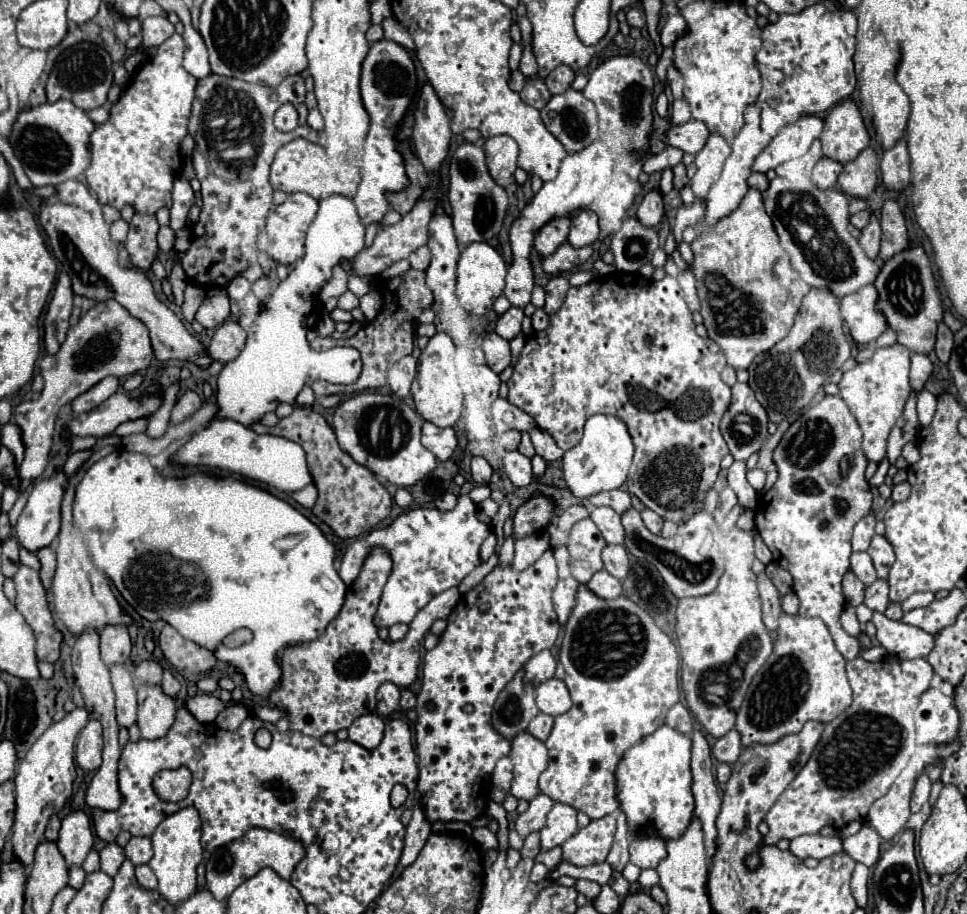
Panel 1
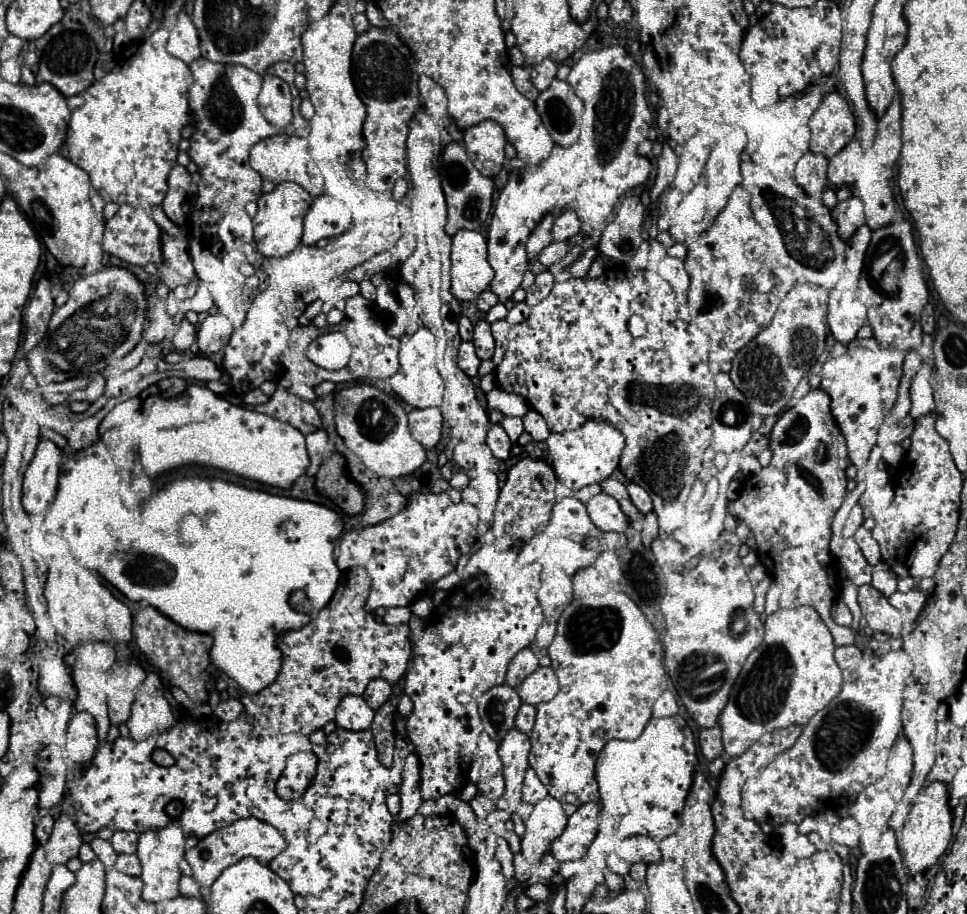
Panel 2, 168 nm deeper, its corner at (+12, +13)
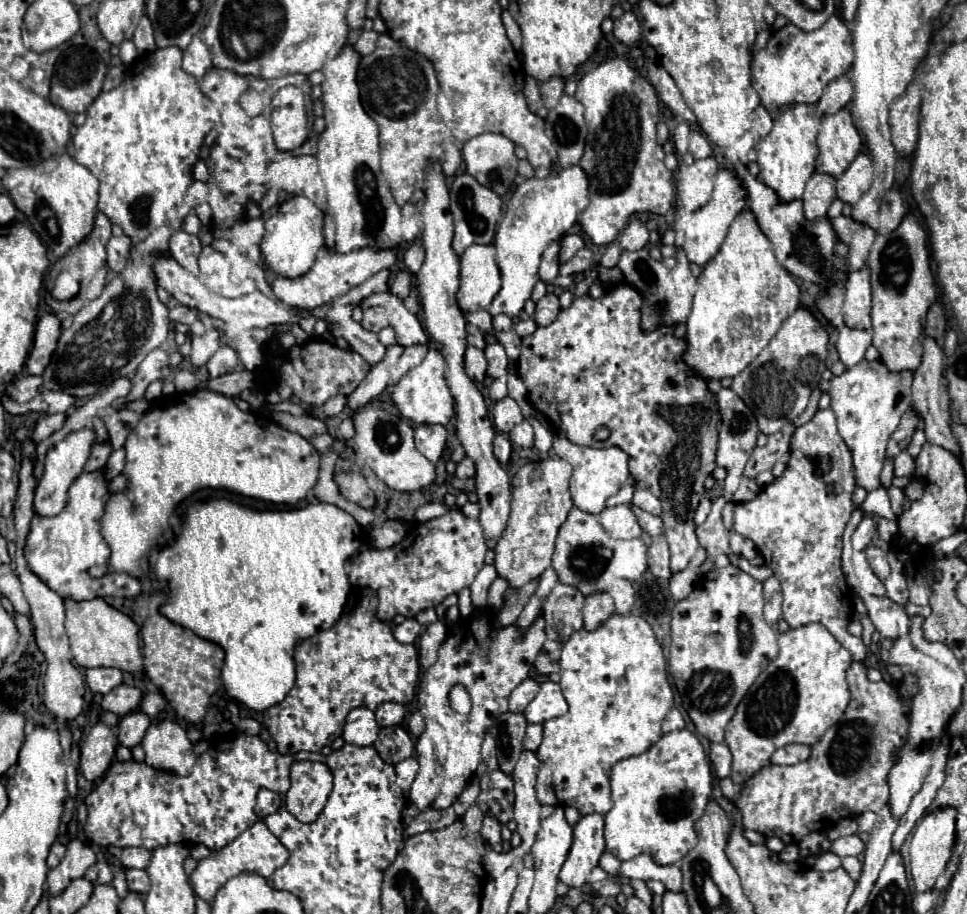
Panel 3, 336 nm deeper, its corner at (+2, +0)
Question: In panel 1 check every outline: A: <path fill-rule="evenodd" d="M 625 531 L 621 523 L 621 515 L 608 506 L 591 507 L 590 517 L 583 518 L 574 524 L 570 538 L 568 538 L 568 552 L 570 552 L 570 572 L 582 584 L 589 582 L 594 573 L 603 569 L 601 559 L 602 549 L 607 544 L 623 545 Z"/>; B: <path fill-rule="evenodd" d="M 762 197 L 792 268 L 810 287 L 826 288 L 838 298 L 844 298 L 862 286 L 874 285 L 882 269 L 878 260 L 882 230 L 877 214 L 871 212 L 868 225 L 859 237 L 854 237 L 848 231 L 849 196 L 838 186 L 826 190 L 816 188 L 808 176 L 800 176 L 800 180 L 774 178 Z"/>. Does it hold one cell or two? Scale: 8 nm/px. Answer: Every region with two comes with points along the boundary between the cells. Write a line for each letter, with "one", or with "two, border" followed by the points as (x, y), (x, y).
A: two, border (590, 517), (598, 530), (607, 543)
B: two, border (857, 238), (863, 250), (870, 257), (877, 260)

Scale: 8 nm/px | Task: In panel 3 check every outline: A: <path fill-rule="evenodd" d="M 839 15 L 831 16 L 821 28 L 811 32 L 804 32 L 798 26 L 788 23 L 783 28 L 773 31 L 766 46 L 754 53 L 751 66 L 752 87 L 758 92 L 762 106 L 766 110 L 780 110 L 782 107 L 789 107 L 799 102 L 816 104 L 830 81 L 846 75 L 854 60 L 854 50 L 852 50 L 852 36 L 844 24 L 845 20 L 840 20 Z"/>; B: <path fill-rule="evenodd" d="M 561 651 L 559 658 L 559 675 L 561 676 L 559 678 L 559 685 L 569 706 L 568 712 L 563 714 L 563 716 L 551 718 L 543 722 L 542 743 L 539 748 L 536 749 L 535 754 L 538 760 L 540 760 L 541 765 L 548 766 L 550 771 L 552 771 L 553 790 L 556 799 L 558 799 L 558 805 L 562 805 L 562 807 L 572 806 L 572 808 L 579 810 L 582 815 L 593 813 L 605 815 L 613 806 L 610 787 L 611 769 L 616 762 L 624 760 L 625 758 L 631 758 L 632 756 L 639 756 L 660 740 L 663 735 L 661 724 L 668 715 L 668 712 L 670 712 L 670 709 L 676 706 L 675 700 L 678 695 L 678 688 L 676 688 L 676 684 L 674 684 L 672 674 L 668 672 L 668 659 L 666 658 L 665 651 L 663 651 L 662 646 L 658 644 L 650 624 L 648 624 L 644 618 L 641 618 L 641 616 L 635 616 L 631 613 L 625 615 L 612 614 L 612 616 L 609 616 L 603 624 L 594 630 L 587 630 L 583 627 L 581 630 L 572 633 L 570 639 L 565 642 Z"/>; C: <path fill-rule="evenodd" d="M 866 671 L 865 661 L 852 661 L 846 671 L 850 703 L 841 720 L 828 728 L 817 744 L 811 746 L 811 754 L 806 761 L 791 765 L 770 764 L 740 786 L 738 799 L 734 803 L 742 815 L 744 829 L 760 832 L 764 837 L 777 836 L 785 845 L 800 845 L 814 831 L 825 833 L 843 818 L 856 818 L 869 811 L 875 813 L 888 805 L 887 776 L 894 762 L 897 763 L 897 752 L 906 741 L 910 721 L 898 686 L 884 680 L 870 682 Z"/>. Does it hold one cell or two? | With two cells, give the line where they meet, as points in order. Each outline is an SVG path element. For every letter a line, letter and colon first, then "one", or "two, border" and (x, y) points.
A: one
B: one
C: one

